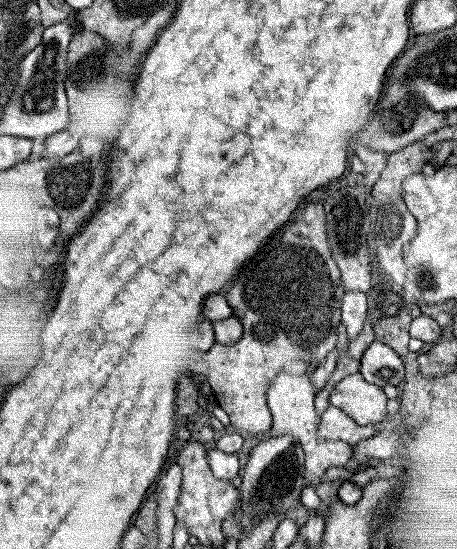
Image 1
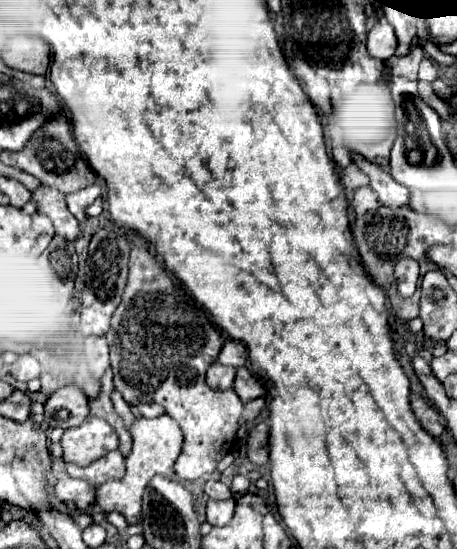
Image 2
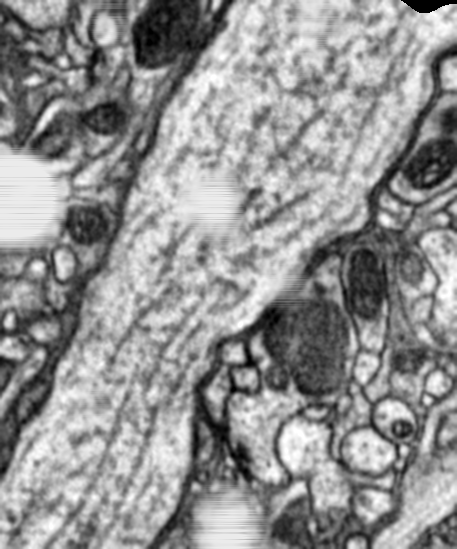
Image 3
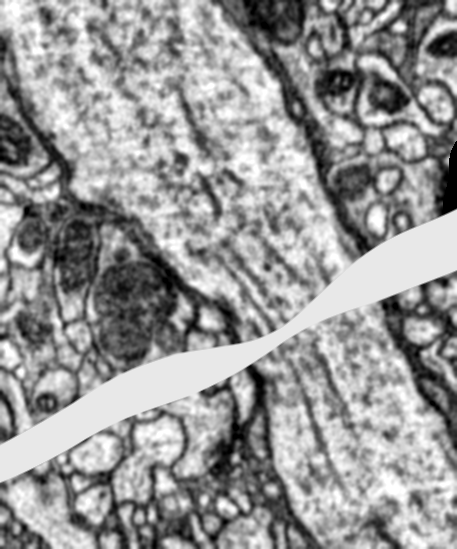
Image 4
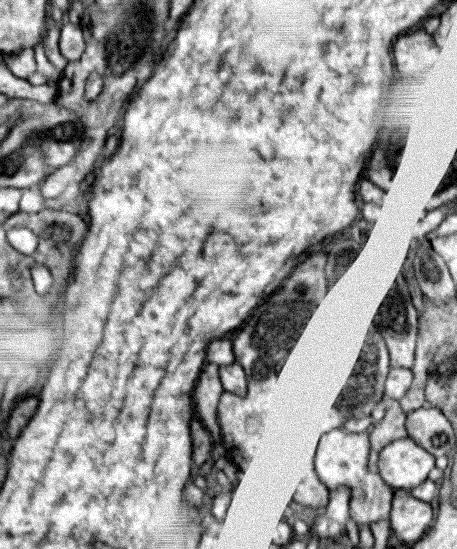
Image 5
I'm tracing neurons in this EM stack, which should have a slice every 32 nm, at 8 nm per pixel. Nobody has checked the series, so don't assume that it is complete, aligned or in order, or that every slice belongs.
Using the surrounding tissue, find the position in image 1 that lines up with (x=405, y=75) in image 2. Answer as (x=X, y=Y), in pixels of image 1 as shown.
(x=53, y=23)

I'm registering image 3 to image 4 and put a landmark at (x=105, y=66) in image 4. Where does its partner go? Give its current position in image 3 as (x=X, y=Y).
(x=331, y=92)

